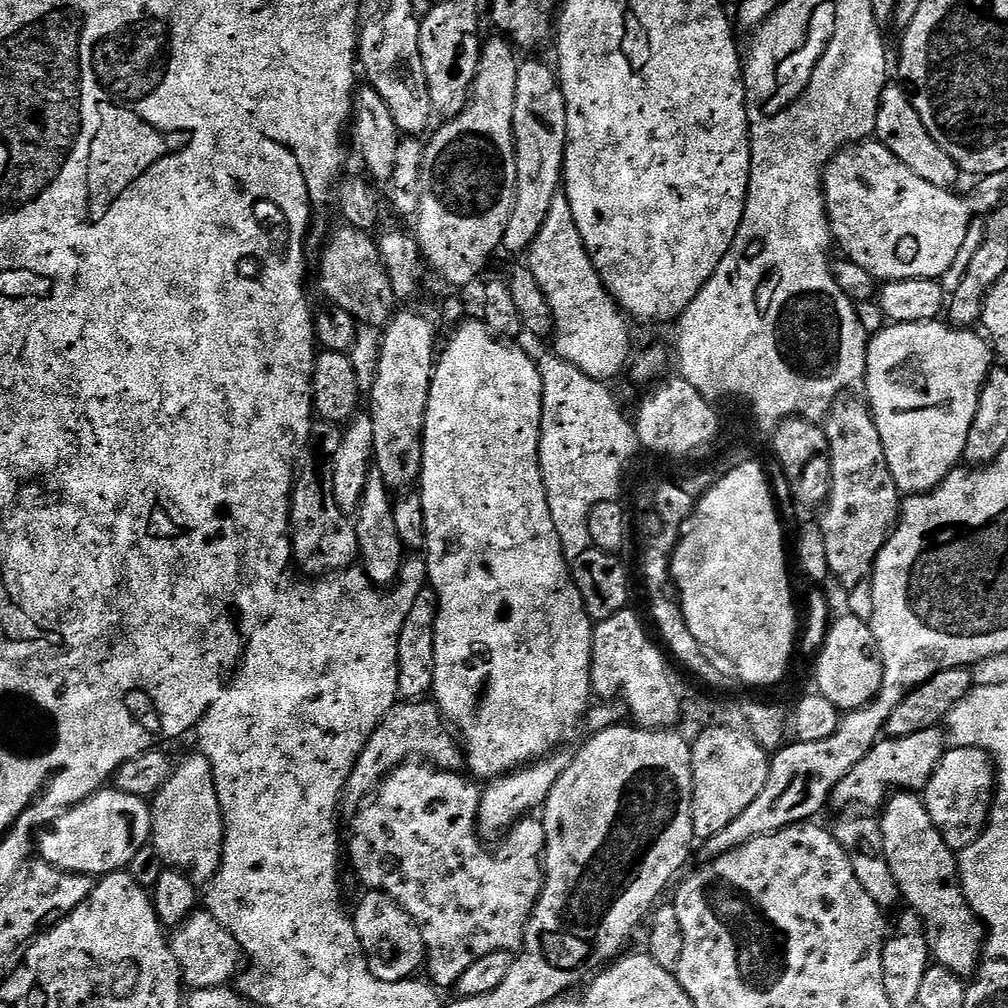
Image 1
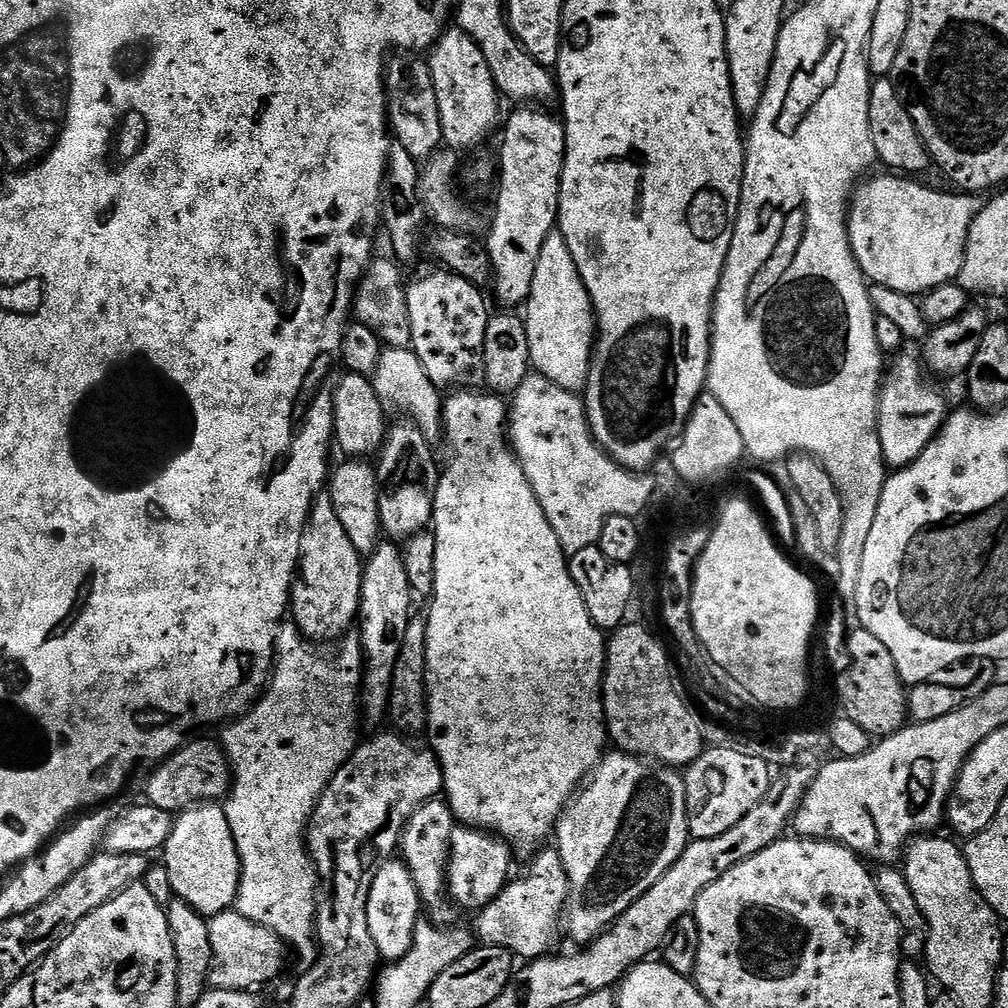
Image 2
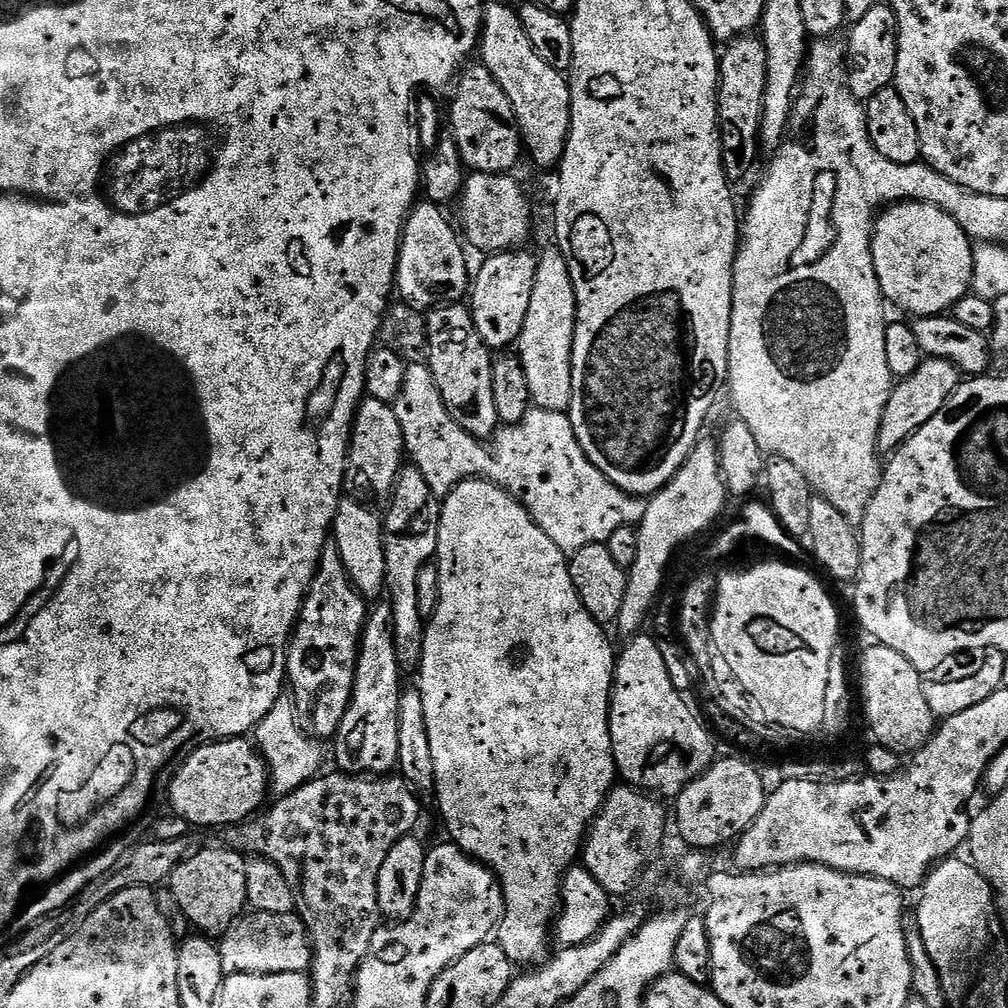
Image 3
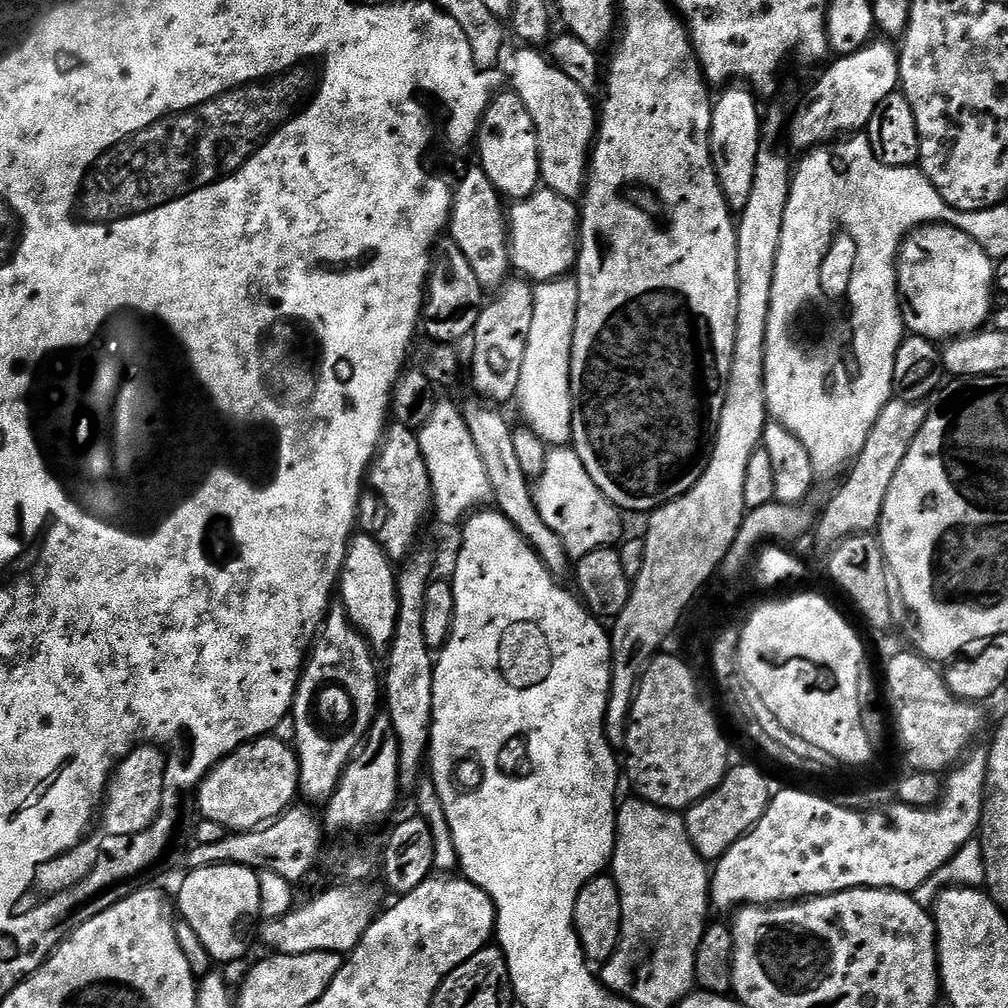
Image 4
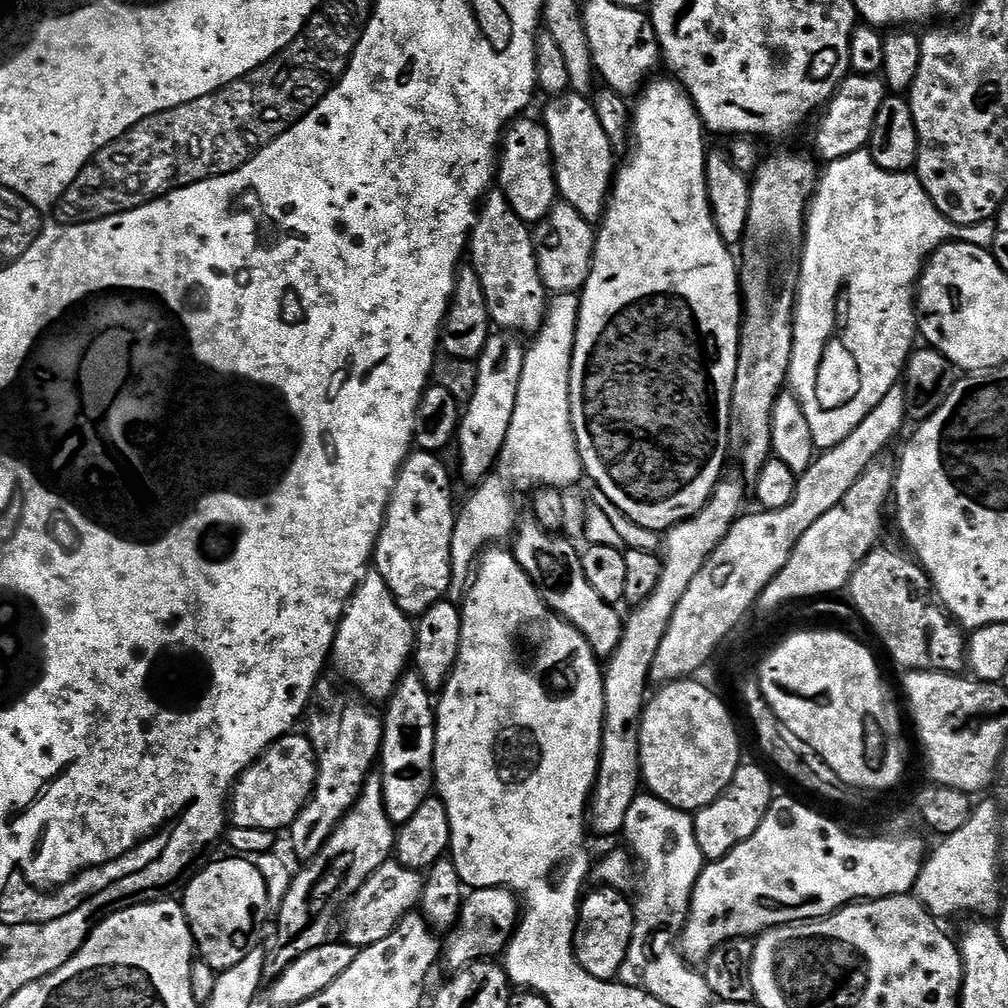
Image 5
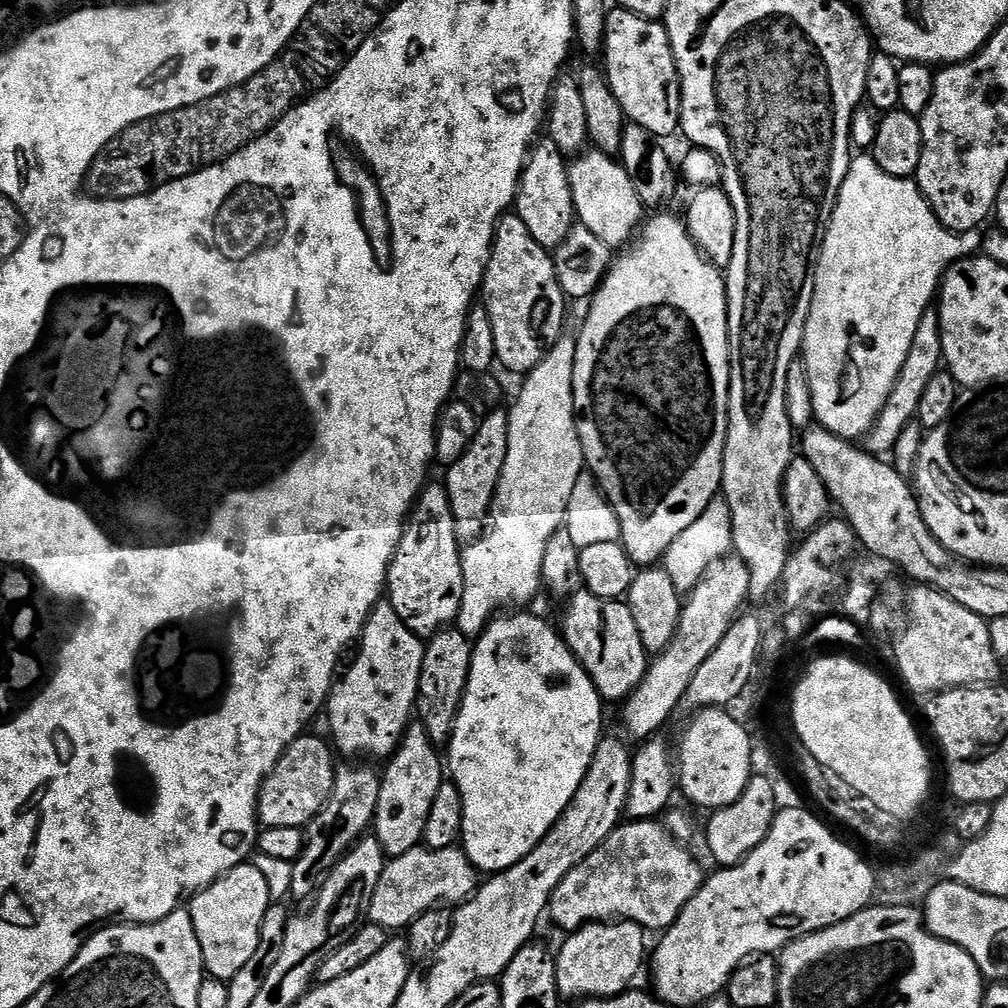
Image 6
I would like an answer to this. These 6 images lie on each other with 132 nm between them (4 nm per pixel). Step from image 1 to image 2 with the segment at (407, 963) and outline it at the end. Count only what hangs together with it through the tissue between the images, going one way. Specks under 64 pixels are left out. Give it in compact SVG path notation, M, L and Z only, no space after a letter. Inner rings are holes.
M393 858L385 859L383 863L377 867L374 878L372 879L372 889L368 895L368 901L366 902L366 922L370 926L370 934L374 938L374 946L378 946L381 961L384 962L401 960L410 950L410 946L414 942L416 925L421 919L420 908L422 909L420 891L416 889L412 871L408 869L403 859L392 859Z

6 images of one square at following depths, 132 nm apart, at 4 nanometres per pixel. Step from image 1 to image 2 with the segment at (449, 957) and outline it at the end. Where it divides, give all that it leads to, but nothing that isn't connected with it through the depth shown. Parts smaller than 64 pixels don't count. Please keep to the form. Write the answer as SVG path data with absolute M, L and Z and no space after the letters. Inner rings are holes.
M443 799L427 800L408 820L402 833L402 859L412 871L416 889L425 905L436 908L446 900L446 873L448 854L454 831L454 817L451 808ZM548 846L536 856L521 880L513 879L483 908L475 913L475 935L479 943L493 948L504 948L513 957L531 962L541 959L553 951L556 931L561 931L564 905L568 902L568 875L555 847Z

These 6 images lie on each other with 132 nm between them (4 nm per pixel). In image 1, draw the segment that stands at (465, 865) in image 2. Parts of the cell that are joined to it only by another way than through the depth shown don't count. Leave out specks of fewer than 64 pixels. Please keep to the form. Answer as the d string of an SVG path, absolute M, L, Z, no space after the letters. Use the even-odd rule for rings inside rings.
M557 750L542 760L525 764L523 768L499 776L481 791L478 817L478 832L481 837L489 838L495 832L507 833L518 821L535 813L532 812L535 808L536 811L543 809L544 803L550 798L550 790L554 790L554 782L558 782L558 778L562 778L562 774L568 769L569 757L562 753L563 751Z

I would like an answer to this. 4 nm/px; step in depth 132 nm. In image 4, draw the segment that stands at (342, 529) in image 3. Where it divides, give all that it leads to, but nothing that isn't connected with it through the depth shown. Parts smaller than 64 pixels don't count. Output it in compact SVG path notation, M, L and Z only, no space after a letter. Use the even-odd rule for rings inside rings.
M356 534L348 541L344 570L338 581L338 600L344 605L350 622L364 635L373 650L387 650L394 638L400 601L396 589L397 575L393 561L373 536Z

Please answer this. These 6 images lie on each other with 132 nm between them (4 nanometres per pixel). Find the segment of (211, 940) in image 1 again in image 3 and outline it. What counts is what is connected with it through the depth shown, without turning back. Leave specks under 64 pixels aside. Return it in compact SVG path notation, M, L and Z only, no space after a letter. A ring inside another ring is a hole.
M249 911L223 933L219 946L222 966L229 976L308 972L312 966L312 941L308 939L308 927L295 911L286 914Z

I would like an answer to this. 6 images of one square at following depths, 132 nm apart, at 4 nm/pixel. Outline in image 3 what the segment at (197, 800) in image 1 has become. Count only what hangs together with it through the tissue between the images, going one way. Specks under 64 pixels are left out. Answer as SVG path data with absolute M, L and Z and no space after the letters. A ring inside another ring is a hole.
M206 846L174 870L170 889L177 896L189 925L204 934L223 934L240 919L248 903L246 860L241 853L227 847Z

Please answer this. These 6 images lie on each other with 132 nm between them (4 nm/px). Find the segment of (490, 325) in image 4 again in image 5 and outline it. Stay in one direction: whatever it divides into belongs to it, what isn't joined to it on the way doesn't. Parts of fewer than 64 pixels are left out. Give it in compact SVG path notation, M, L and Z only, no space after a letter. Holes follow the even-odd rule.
M512 334L489 336L479 360L475 361L474 394L466 401L466 411L461 415L460 431L455 438L455 443L460 444L460 470L468 480L480 482L493 475L504 448L510 418L514 418L514 406L518 402L518 382L522 378L526 351L525 345L516 340L519 339Z

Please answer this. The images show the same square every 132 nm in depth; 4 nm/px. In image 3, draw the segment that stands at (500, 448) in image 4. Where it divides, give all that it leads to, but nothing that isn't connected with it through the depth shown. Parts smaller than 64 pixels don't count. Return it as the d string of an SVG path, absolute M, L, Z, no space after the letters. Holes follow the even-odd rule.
M463 303L437 308L426 316L428 334L428 359L426 365L437 383L446 409L459 426L481 442L495 437L501 427L498 406L494 404L493 349L482 342L478 326L474 326L471 307Z

